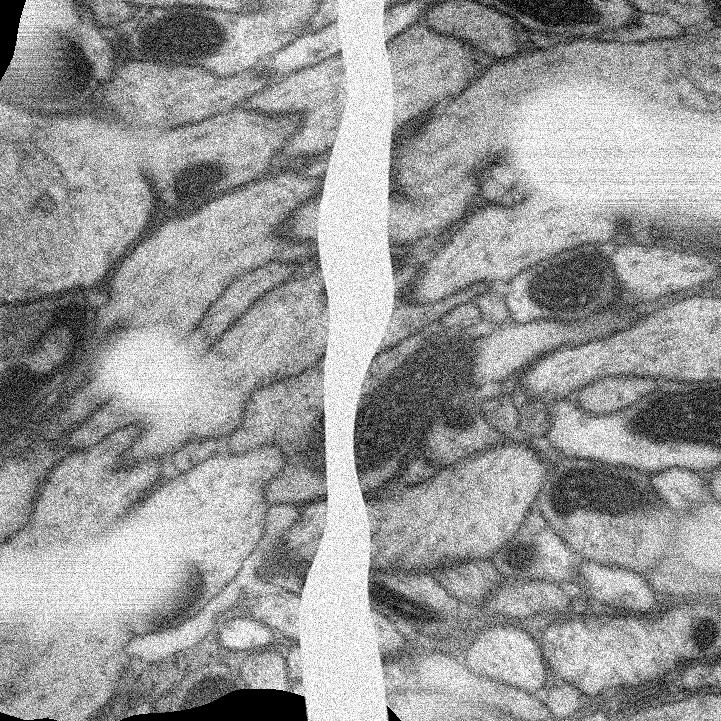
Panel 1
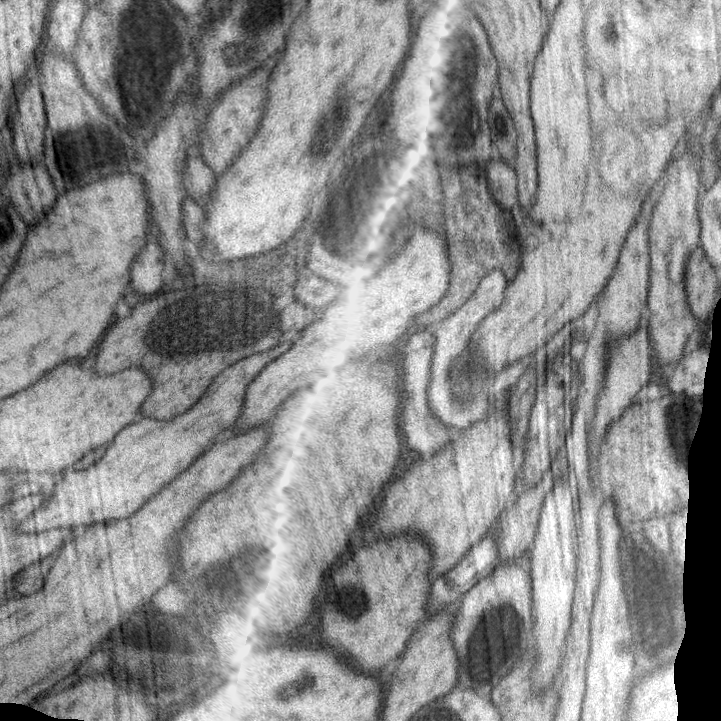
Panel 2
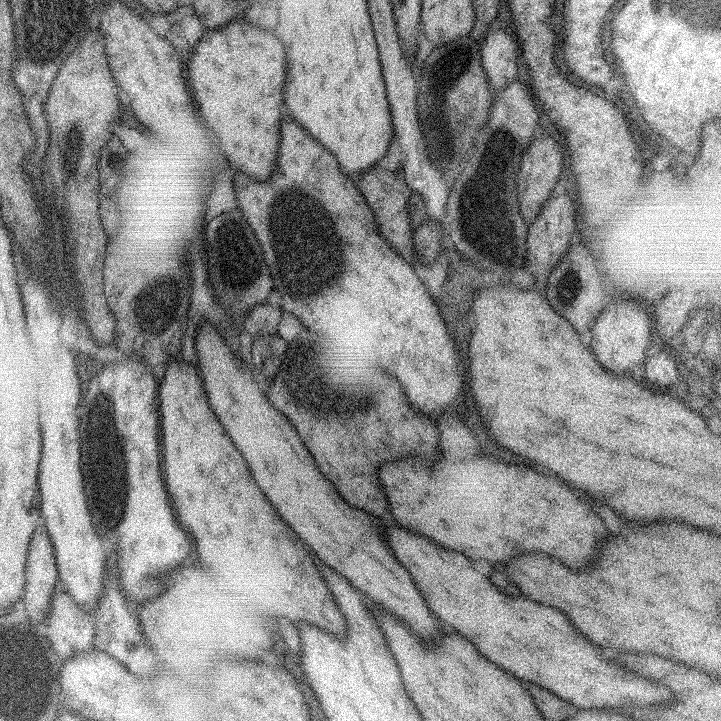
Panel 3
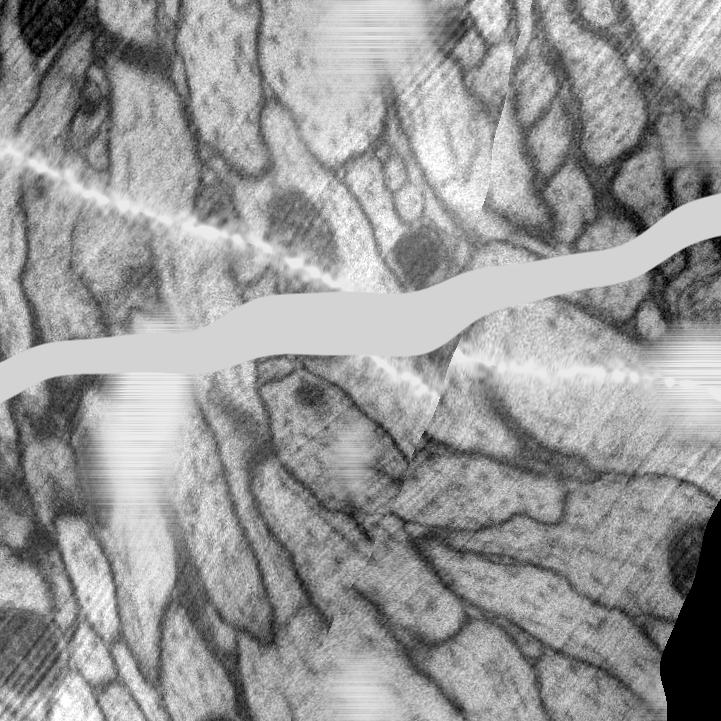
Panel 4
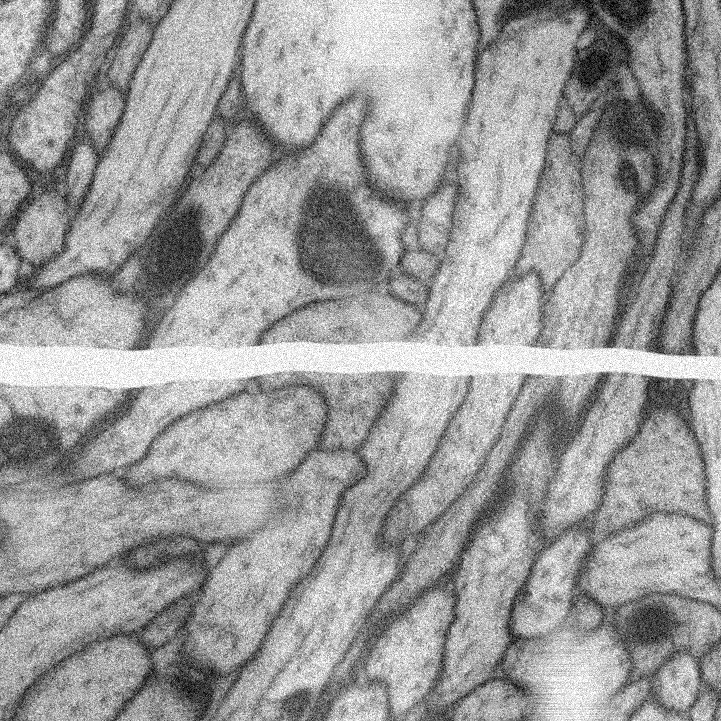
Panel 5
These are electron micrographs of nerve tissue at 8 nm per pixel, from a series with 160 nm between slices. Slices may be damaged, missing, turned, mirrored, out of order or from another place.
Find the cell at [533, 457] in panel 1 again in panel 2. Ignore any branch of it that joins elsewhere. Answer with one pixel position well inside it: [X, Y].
[60, 302]

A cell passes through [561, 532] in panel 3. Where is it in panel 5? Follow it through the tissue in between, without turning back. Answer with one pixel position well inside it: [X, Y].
[243, 440]

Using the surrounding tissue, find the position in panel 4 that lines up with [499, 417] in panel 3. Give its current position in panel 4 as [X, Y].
[507, 412]

